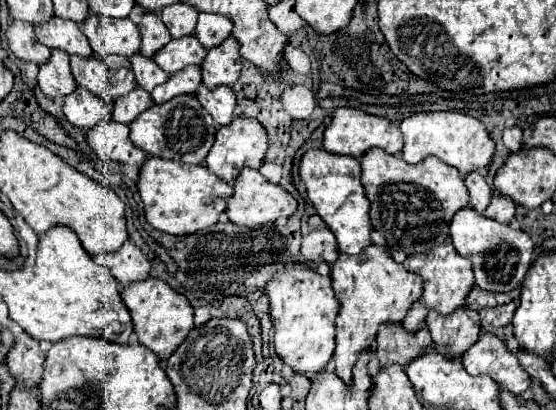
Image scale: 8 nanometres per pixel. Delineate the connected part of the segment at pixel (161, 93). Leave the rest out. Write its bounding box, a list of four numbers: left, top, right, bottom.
[151,66,201,102]

